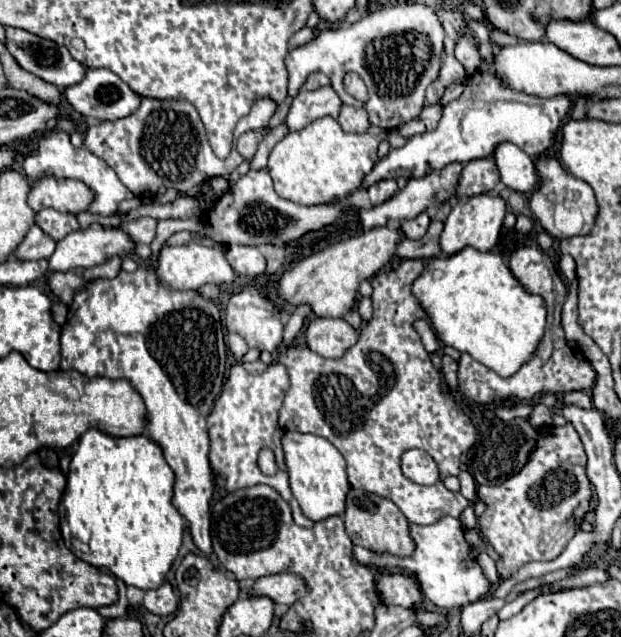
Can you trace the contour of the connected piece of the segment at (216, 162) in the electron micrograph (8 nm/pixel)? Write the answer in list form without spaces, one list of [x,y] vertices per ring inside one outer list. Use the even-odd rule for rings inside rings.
[[[143,98],[135,114],[89,126],[83,146],[103,158],[117,172],[119,180],[139,198],[155,196],[161,186],[191,190],[207,178],[231,174],[243,162],[243,156],[239,156],[235,148],[227,158],[215,156],[195,106],[185,100]]]

